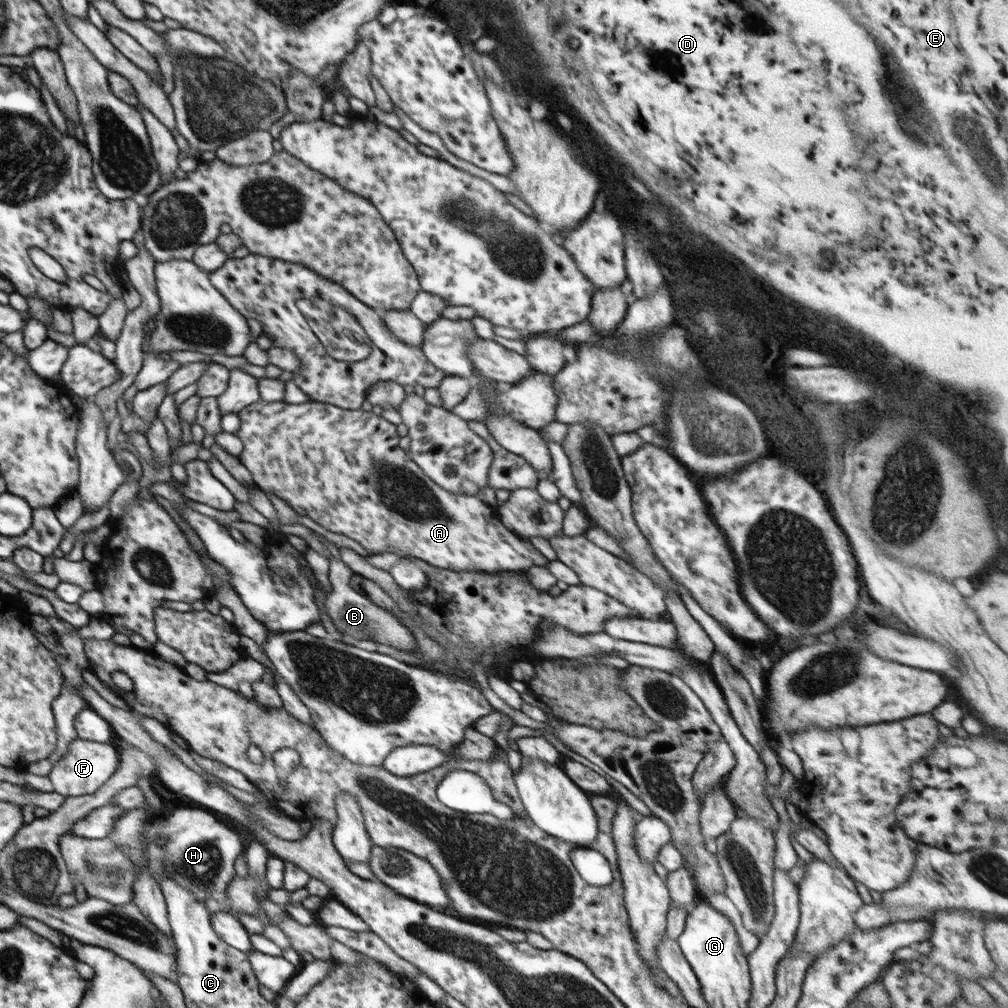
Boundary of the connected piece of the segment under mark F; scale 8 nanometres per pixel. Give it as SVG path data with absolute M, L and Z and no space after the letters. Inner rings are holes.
M76 738L68 747L69 751L53 763L49 773L54 791L64 797L95 794L118 768L120 754L116 753L116 748L110 743L102 744Z

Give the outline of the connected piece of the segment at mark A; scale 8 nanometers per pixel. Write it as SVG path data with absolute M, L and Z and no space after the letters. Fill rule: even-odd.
M256 401L243 408L237 415L240 418L240 427L234 434L241 443L241 451L238 459L243 468L250 472L253 482L256 486L276 496L282 498L296 511L299 516L308 516L312 518L316 524L320 524L322 528L336 532L336 534L344 534L352 540L359 542L364 548L381 554L384 552L404 552L407 556L420 558L432 566L440 569L448 569L453 571L484 571L486 573L496 573L502 570L522 570L531 566L546 567L548 560L537 548L533 546L530 539L521 538L517 534L508 530L502 521L496 509L491 508L484 503L478 496L467 494L454 494L449 490L442 488L436 484L428 475L418 467L418 464L409 457L409 454L399 446L400 436L397 431L397 425L387 421L385 418L373 413L372 411L346 410L339 406L326 404L324 402L310 401L302 404L287 403L282 401L268 402Z

